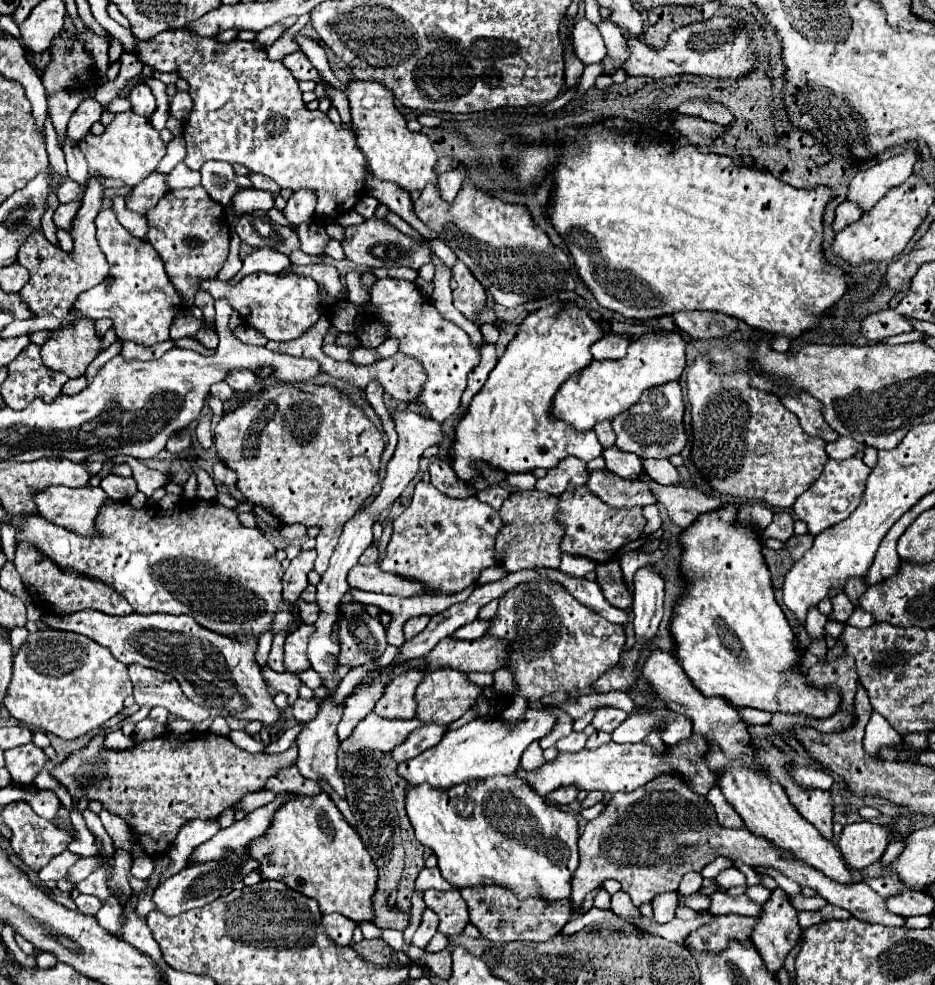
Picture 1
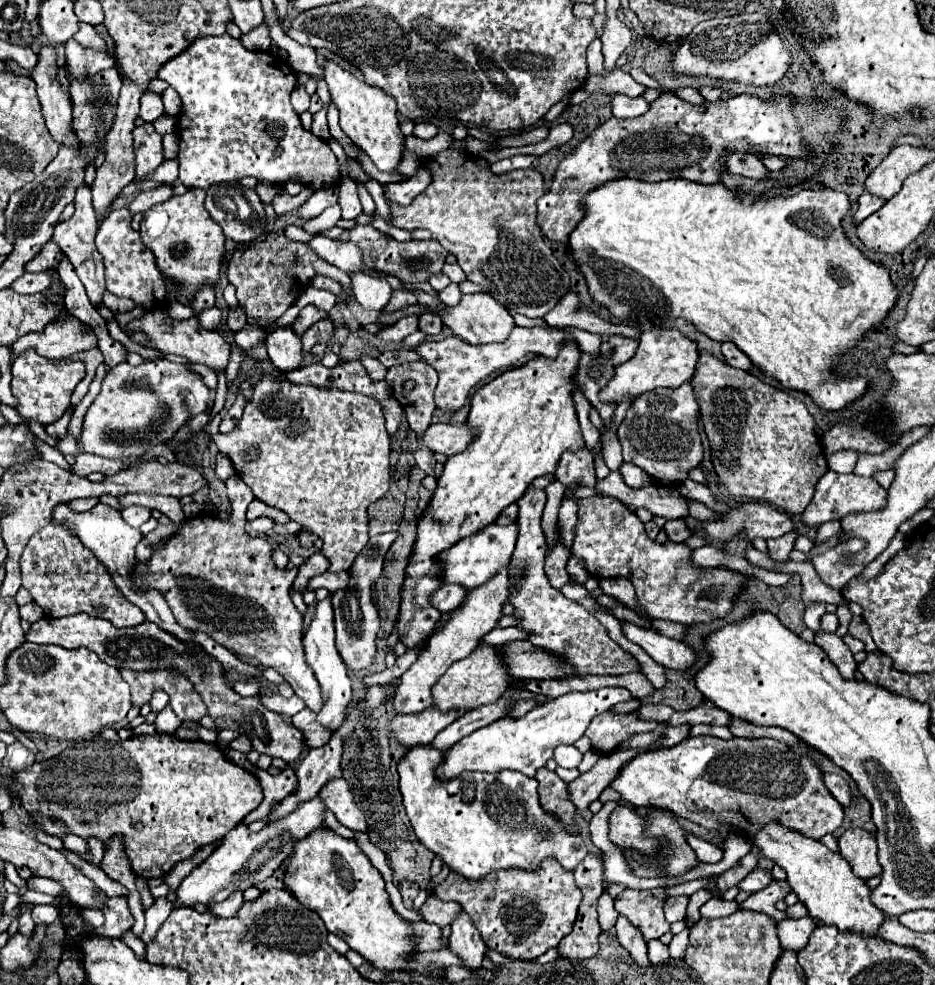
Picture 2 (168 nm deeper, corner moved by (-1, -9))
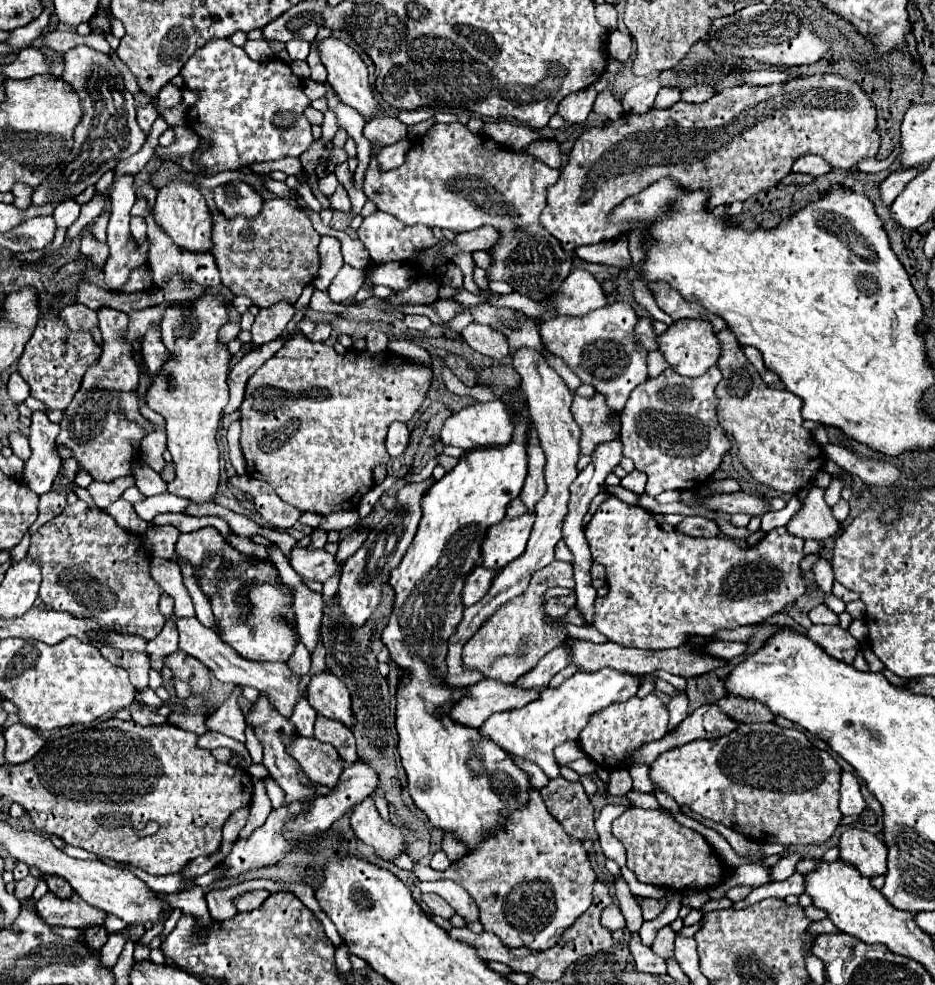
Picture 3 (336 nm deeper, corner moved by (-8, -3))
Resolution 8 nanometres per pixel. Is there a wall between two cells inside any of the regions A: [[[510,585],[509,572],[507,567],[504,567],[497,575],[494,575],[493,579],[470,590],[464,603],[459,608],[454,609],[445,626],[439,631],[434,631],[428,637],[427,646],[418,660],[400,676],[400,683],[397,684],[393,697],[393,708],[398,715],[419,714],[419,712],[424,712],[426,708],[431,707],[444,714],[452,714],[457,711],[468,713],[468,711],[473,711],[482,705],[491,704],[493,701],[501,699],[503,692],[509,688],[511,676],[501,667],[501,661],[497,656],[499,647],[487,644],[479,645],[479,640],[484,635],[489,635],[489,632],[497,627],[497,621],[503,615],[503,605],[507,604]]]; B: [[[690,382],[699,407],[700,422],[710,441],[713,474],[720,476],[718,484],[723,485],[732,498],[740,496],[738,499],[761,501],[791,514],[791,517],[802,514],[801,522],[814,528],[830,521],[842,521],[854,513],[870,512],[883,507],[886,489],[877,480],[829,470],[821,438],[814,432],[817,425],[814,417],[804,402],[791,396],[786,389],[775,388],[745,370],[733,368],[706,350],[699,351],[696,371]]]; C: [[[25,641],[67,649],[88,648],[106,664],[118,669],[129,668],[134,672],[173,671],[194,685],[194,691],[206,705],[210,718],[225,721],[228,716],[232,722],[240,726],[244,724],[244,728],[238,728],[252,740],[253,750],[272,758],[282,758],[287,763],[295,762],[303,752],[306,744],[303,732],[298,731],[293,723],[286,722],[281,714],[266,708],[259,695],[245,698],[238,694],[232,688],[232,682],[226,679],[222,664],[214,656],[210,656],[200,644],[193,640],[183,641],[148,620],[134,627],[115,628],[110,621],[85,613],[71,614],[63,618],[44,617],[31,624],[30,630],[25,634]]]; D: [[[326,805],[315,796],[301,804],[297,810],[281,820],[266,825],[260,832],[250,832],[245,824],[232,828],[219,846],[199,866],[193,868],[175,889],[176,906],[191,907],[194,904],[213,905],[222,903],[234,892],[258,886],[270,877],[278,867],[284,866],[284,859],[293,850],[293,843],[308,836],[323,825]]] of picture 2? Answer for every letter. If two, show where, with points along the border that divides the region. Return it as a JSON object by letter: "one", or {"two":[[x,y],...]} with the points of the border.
{"A":{"two":[[478,644],[468,655],[458,659],[433,684],[430,688],[431,706]]},"B":{"two":[[828,469],[816,482],[813,494],[802,513]]},"C":"one","D":"one"}

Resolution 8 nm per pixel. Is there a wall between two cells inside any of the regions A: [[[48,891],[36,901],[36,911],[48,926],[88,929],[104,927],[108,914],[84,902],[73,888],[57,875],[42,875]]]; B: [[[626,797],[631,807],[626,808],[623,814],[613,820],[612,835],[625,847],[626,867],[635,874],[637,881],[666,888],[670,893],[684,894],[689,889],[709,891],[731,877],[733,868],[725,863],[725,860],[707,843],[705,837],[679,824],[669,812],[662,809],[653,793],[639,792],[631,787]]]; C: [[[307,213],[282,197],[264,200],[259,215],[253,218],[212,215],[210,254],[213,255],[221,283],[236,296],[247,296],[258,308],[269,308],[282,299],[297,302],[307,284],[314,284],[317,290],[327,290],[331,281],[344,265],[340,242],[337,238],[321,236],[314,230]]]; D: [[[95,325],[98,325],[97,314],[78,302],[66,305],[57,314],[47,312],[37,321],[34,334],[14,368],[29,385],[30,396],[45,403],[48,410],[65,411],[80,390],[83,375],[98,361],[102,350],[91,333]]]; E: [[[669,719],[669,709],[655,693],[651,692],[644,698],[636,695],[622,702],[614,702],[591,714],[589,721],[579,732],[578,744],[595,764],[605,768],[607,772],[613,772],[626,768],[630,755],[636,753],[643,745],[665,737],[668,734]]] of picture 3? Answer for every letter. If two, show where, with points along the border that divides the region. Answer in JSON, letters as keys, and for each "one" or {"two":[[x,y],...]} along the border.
{"A":{"two":[[47,891],[51,891],[61,898],[69,897],[73,892]]},"B":{"two":[[631,807],[646,808],[661,809]]},"C":{"two":[[322,237],[319,240],[317,249],[319,256],[318,271],[311,282]]},"D":{"two":[[60,313],[59,315],[71,329],[81,328],[87,329],[90,332]]},"E":"one"}

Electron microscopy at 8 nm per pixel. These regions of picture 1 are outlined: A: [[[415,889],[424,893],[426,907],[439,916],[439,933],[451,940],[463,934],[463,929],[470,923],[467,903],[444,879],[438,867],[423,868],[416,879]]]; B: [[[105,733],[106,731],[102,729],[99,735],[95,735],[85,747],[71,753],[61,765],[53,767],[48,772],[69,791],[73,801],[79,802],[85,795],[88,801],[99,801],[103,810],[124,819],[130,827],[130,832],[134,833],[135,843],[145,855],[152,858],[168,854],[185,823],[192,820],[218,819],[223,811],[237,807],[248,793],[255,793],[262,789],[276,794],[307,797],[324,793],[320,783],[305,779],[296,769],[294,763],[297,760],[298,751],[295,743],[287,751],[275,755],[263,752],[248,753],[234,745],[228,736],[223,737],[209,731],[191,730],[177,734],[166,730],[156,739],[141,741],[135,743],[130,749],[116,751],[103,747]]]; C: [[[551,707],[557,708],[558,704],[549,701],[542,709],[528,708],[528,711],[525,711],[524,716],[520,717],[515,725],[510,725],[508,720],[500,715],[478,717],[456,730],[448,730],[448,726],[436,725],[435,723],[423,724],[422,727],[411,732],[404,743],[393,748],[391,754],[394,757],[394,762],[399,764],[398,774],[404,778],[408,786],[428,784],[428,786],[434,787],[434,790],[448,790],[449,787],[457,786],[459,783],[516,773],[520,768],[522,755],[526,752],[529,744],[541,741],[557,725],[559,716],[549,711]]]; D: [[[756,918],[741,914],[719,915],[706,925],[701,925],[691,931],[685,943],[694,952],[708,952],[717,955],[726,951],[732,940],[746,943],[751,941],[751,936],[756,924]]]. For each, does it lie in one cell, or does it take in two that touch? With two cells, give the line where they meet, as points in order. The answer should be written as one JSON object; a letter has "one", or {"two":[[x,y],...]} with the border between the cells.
{"A":{"two":[[451,888],[446,890],[427,888],[423,892]]},"B":{"two":[[293,764],[285,766],[275,773],[265,783],[264,788]]},"C":{"two":[[448,730],[436,744],[399,764]]},"D":"one"}

